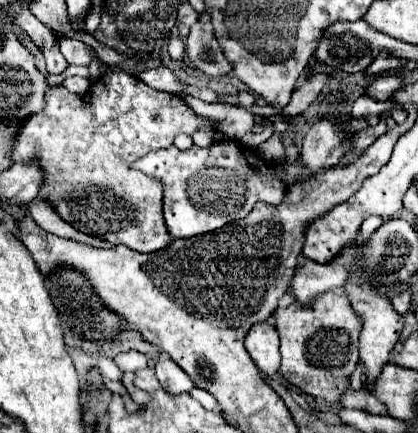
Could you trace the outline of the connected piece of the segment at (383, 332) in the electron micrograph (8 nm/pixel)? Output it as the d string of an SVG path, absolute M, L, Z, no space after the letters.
M348 281L348 285L345 285L346 293L352 301L352 307L354 311L358 311L358 315L364 319L362 323L362 333L360 333L360 359L364 363L364 379L366 383L372 383L382 365L388 363L388 353L390 349L394 347L394 343L398 341L400 337L400 331L402 331L402 315L398 315L392 307L392 303L386 299L386 297L378 297L376 291L370 289L370 285L362 285L358 287L358 284L355 284L351 281Z

